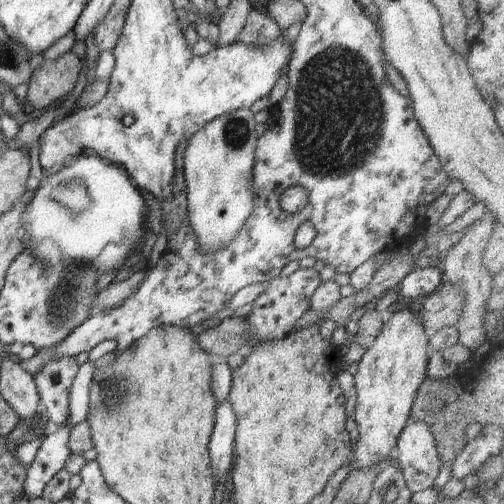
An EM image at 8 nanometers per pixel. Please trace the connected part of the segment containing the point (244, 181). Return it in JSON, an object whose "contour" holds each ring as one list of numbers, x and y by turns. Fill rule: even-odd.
{"contour":[[238,109,208,121,187,140,183,162,187,218,203,251,211,253,230,244,254,210,251,180,259,139,256,124,250,109]]}

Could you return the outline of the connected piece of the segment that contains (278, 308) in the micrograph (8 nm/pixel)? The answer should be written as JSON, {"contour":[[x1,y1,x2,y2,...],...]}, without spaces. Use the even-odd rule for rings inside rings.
{"contour":[[312,267,309,269,299,268,288,277,280,276,273,278,265,291,255,300,252,313,246,317,249,324,249,333,254,344,272,339,283,339,293,330,293,324,310,308,311,296,322,282,319,272]]}

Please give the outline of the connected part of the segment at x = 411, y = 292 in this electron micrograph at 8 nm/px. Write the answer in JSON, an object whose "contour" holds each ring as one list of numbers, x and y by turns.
{"contour":[[439,266,419,268,401,280,398,291,408,298,418,298,418,296,433,293,444,281,442,269]]}

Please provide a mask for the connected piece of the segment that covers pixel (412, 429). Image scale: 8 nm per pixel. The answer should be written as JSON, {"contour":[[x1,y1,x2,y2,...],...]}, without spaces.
{"contour":[[425,422,407,423,399,434,394,455,413,495,432,487,441,466,434,436]]}

